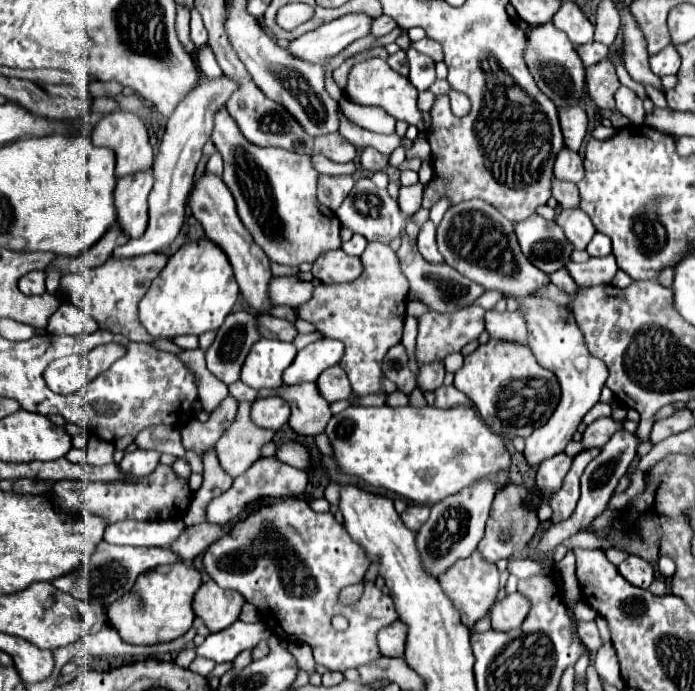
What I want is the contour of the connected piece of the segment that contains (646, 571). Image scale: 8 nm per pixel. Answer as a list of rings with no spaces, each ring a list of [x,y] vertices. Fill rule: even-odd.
[[[628,555],[620,565],[618,565],[620,575],[630,581],[636,587],[648,589],[648,585],[654,581],[654,567],[652,563],[640,559],[638,555]]]

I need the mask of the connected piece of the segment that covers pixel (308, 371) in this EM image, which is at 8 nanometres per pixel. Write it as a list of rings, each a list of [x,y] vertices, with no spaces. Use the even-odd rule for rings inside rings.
[[[318,339],[316,343],[298,351],[292,365],[284,371],[284,383],[298,385],[304,381],[316,381],[320,373],[336,365],[344,355],[344,343],[336,339]]]

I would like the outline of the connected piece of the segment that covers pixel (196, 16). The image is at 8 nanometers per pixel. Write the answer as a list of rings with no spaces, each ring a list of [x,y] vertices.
[[[192,9],[190,13],[192,13],[190,37],[192,37],[192,41],[196,43],[196,47],[200,47],[200,45],[204,45],[204,43],[208,41],[208,33],[206,33],[206,27],[204,27],[204,23],[202,23],[202,19],[200,19],[200,13],[198,13],[196,9]]]

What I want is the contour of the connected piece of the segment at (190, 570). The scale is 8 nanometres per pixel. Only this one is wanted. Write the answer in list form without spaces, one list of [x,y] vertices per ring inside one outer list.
[[[192,563],[160,565],[140,575],[132,591],[124,593],[108,607],[108,623],[118,631],[122,641],[130,645],[156,645],[174,641],[192,627],[192,597],[200,585],[202,577]]]

